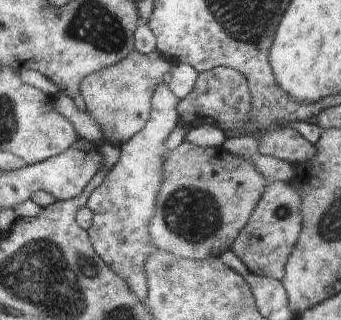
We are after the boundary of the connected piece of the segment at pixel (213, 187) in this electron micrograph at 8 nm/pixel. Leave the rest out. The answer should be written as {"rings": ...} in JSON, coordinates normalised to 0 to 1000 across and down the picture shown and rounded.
{"rings":[[[537,444],[481,506],[484,575],[460,606],[446,759],[525,806],[607,813],[672,784],[724,694],[789,559],[754,538],[742,497],[669,484],[639,459],[584,463]]]}

